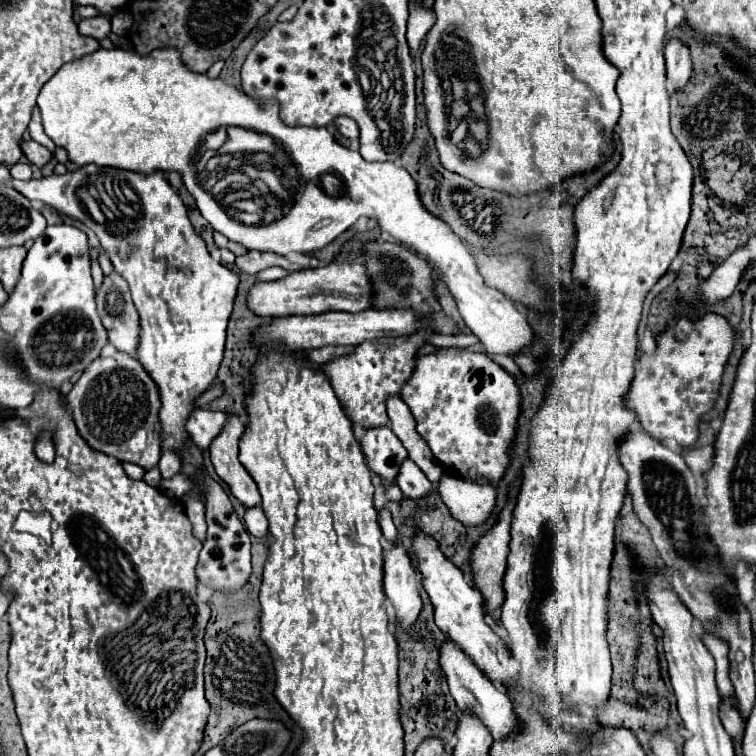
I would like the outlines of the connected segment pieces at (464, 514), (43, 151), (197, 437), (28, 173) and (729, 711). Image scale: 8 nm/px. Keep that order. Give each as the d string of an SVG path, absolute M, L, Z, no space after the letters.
M442 477L438 483L440 497L450 515L466 527L478 527L488 521L496 507L496 489L456 477Z
M20 139L18 145L20 145L22 153L26 155L26 159L28 159L32 165L36 165L36 167L44 167L44 165L48 163L48 159L50 159L50 151L48 151L46 147L42 147L40 143L36 143L36 141L32 141L32 139L30 139L30 141Z
M196 409L192 413L192 419L188 419L186 423L188 433L192 435L192 441L200 449L210 449L210 443L222 433L224 425L226 425L224 413L206 411L206 409Z
M14 163L14 165L10 167L10 175L12 175L14 179L28 181L28 179L32 177L32 169L30 169L28 163Z
M720 701L718 713L720 713L720 721L722 721L722 725L724 725L724 729L726 729L728 735L736 737L738 733L744 731L744 721L742 721L740 713L734 707L730 707L730 705L726 705L726 703Z

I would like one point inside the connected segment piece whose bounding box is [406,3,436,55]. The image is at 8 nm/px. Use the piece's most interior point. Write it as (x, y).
(421, 20)

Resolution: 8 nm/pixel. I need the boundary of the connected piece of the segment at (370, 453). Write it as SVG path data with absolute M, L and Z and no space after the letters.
M372 427L360 435L362 451L366 455L366 463L374 477L382 479L382 487L390 487L396 483L398 469L402 461L408 457L408 451L400 443L400 439L392 433L390 427Z

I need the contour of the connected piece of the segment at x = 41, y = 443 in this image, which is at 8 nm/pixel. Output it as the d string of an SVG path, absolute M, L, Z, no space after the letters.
M44 431L38 439L36 439L36 457L44 463L52 463L54 461L54 455L56 455L56 449L54 449L54 441L52 441L52 435L50 431Z

